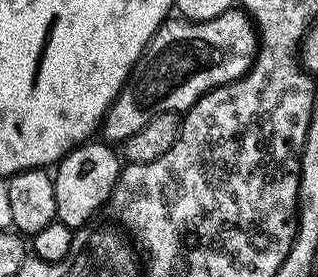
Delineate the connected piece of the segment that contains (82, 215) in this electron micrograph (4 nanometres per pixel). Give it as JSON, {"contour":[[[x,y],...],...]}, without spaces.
{"contour":[[[90,140],[81,146],[75,146],[61,162],[57,163],[52,174],[56,188],[57,221],[71,228],[85,226],[97,215],[112,196],[114,186],[118,183],[118,175],[122,172],[123,163],[120,161],[119,151],[117,154],[114,151],[117,149],[105,141],[94,141]]]}

